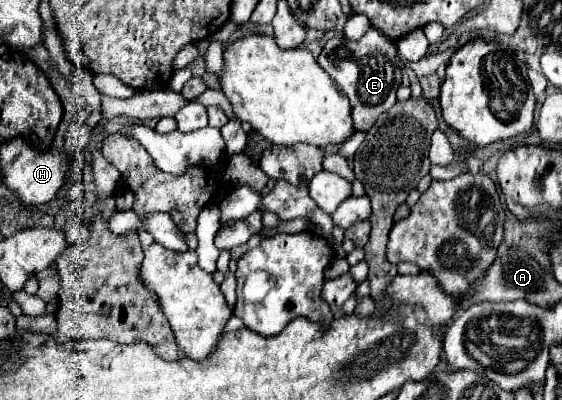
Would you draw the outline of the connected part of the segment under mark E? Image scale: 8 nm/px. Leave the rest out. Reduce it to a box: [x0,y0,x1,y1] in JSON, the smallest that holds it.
[318,29,402,131]

